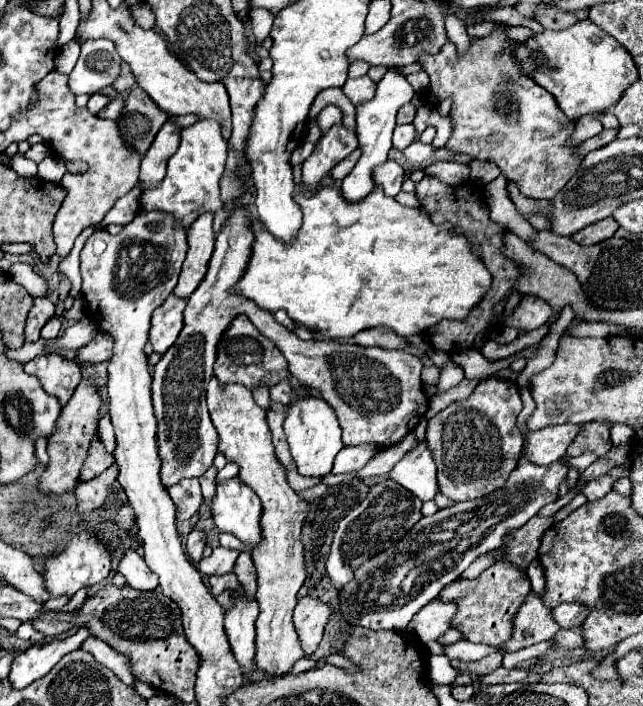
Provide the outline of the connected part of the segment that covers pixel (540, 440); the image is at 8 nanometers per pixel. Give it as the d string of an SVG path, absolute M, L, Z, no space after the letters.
M552 425L528 435L528 457L536 465L550 465L566 455L568 445L580 433L582 425Z

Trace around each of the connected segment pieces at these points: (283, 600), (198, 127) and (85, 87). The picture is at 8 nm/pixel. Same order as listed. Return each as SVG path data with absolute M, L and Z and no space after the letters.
M212 379L208 383L208 407L218 433L218 453L222 453L228 463L236 463L240 467L238 477L262 501L262 531L266 535L266 543L262 543L258 551L252 551L258 573L256 601L260 607L256 619L256 663L260 671L284 675L292 669L294 661L302 657L300 639L292 623L292 611L296 605L296 595L306 579L304 543L300 535L312 503L304 501L288 485L286 471L274 453L266 411L256 405L250 389L242 385L218 387L218 381Z
M198 121L190 127L184 127L180 133L178 151L168 159L168 173L164 181L154 191L144 191L140 197L142 211L162 209L172 213L178 221L184 221L188 229L190 223L204 211L218 211L222 207L218 181L224 171L228 145L220 135L220 127L214 121Z
M86 39L80 59L70 73L70 89L80 95L94 95L104 87L112 87L120 75L122 57L110 39Z

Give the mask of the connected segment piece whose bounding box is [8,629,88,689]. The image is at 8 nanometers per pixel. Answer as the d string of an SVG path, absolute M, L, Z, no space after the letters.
M78 629L78 633L74 633L66 639L52 639L44 645L34 643L32 647L28 647L24 653L20 653L14 659L8 681L16 689L22 689L22 687L30 685L32 681L42 679L66 653L78 649L86 637L88 637L88 631Z

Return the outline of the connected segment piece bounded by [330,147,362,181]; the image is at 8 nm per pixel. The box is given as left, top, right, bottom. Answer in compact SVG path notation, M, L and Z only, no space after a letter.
M358 147L356 151L352 151L346 159L342 159L342 161L340 161L332 171L330 171L330 177L336 179L336 181L340 181L342 177L346 177L346 175L352 171L352 167L356 165L356 159L358 159L360 155L362 155L362 149Z

